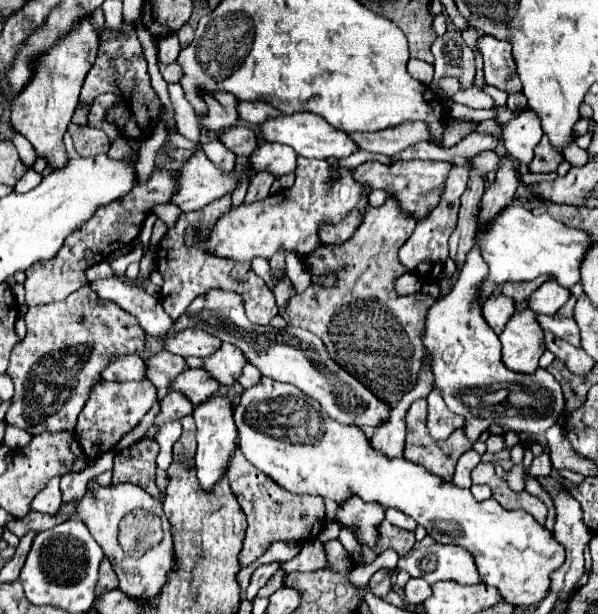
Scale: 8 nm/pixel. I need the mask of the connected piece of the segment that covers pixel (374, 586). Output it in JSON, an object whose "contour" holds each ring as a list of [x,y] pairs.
{"contour":[[[379,569],[379,571],[371,577],[367,589],[369,589],[373,595],[377,595],[377,597],[385,597],[385,595],[391,591],[389,571],[387,571],[387,569]]]}

